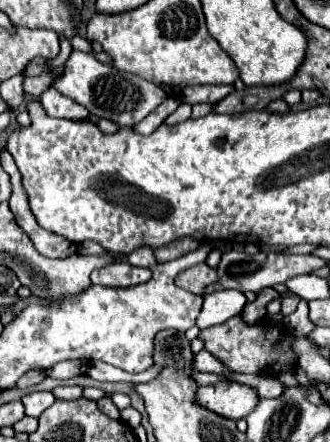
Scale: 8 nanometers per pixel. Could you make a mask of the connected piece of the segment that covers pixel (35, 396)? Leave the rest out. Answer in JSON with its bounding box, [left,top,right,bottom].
[22,391,56,417]

